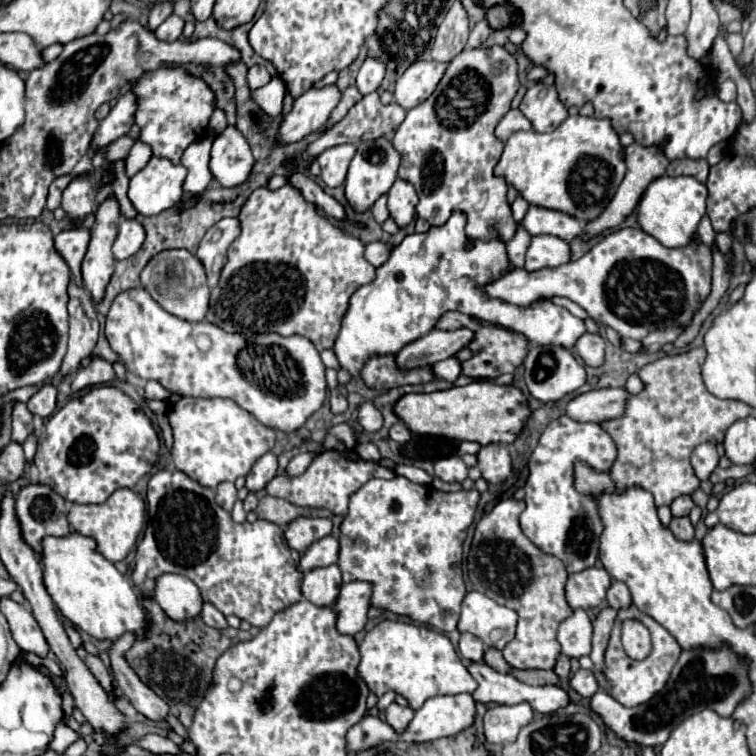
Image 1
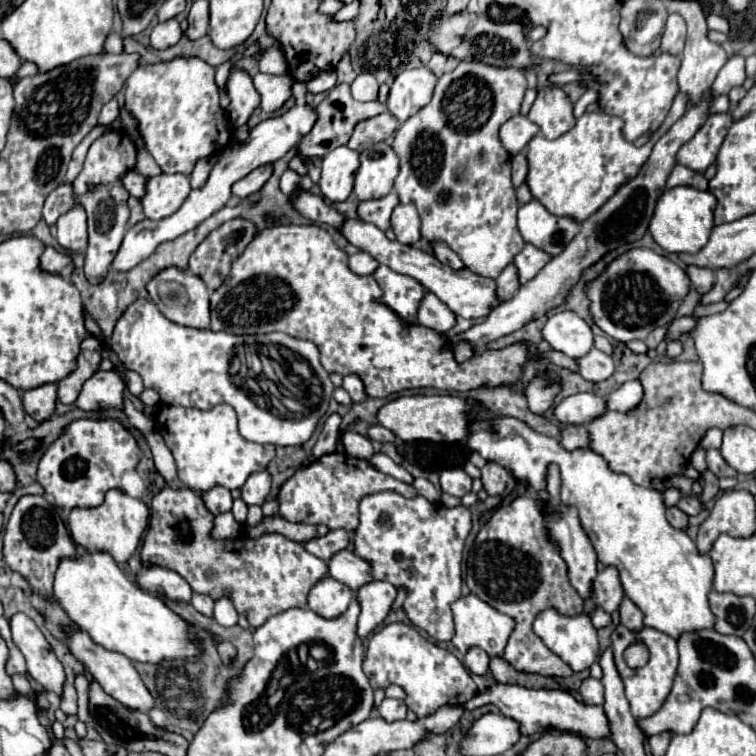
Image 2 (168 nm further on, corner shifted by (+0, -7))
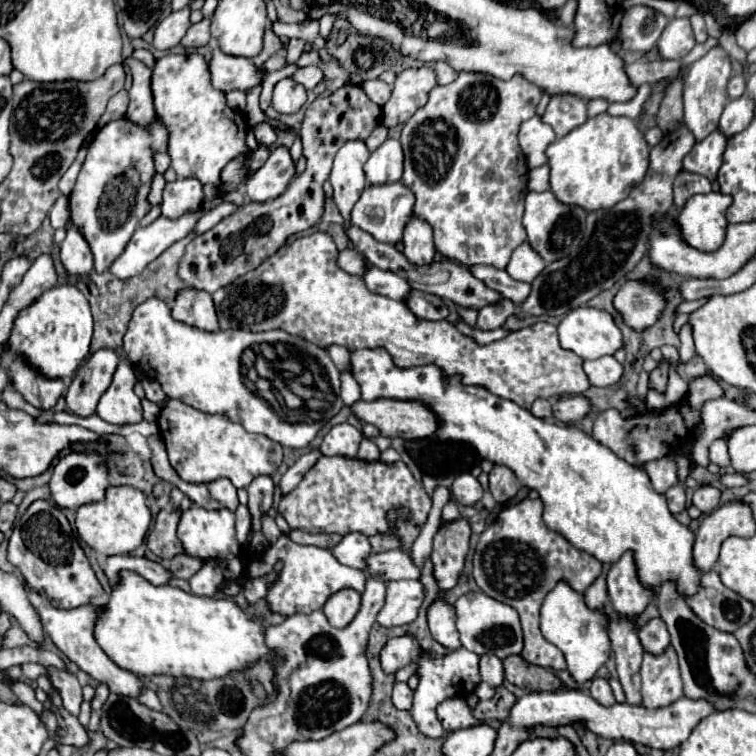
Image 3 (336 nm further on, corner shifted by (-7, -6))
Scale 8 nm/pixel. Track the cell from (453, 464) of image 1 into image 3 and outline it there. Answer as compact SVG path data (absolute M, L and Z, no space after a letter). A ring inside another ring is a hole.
M463 473L453 481L451 495L459 505L475 505L483 497L483 489L471 473Z

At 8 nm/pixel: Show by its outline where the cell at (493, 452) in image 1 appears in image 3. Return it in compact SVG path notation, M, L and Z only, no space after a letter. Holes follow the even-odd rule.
M495 465L489 473L489 491L497 503L509 501L519 491L519 481L509 467Z

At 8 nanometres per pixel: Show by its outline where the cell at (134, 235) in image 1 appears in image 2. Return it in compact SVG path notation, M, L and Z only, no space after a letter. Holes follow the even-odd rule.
M294 82L292 94L296 98L296 104L286 114L260 122L254 130L250 130L250 136L242 144L226 148L220 154L216 166L212 168L208 182L202 188L192 190L190 196L184 200L184 204L172 216L162 218L162 220L148 220L146 218L146 220L138 222L136 226L128 228L128 232L126 232L126 236L122 240L122 246L120 246L120 250L118 250L118 254L116 254L114 262L112 262L112 268L120 270L120 272L126 272L126 270L134 268L136 264L140 264L144 258L148 258L156 250L158 244L174 240L174 238L178 238L180 234L184 234L188 230L194 230L202 220L206 220L208 216L212 216L216 210L220 210L222 206L226 206L230 202L230 198L232 198L230 186L236 180L240 180L242 176L246 176L248 172L252 172L258 166L266 166L266 164L272 164L272 162L280 160L288 150L296 148L300 144L302 136L306 136L312 130L312 126L316 124L318 114L306 102L306 84Z

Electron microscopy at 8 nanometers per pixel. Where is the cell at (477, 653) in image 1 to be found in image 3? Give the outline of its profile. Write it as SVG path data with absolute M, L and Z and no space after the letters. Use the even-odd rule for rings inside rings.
M481 655L481 679L489 683L493 689L497 689L503 683L503 663L495 655Z

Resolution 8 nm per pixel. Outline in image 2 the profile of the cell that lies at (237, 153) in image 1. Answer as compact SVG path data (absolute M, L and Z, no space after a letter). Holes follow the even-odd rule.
M272 166L258 168L258 170L250 172L248 176L244 176L242 180L238 180L238 182L232 184L232 194L236 198L248 198L250 194L258 192L264 186L264 182L270 178L270 174L272 174Z

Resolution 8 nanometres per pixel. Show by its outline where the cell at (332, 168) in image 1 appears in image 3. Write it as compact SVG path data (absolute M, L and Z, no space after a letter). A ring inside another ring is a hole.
M361 139L347 141L335 155L333 169L331 169L331 185L333 185L333 201L337 203L339 211L343 216L344 229L347 229L350 223L350 214L353 205L361 197L361 191L367 185L363 165L369 159L369 149Z

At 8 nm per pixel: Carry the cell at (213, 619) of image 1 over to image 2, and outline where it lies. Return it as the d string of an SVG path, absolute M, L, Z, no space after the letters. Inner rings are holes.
M194 594L194 596L192 596L192 606L194 606L200 614L204 614L204 616L208 616L208 618L214 616L214 600L212 600L210 596L206 596L206 594Z

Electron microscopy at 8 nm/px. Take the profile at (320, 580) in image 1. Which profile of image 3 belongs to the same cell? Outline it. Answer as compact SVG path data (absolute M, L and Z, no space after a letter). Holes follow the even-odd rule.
M341 589L339 593L329 597L329 601L323 607L323 613L327 615L327 619L333 627L341 629L341 627L347 627L355 619L355 615L361 607L359 603L361 603L361 595L357 591Z

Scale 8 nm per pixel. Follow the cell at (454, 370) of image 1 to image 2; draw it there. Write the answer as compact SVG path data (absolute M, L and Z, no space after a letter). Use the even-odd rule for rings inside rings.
M460 342L460 344L456 346L456 350L454 350L454 358L456 358L456 362L458 362L458 364L462 364L462 362L470 360L472 356L474 356L474 352L472 352L472 348L470 348L470 344L468 344L468 342Z

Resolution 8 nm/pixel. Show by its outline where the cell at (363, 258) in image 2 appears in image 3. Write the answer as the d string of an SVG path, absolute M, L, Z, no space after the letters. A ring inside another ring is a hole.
M343 249L339 251L339 257L337 257L337 265L351 273L351 275L363 275L365 273L365 257L355 251L355 249Z

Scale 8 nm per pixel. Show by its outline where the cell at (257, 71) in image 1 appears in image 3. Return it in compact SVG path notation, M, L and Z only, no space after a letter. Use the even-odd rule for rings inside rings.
M281 79L273 91L273 107L279 113L297 113L307 101L307 91L293 79Z

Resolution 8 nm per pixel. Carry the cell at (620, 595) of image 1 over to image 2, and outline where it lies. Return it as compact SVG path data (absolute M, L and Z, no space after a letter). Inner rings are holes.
M622 598L618 614L620 614L620 622L630 630L640 630L644 626L642 624L642 612L638 610L638 606L630 598Z

